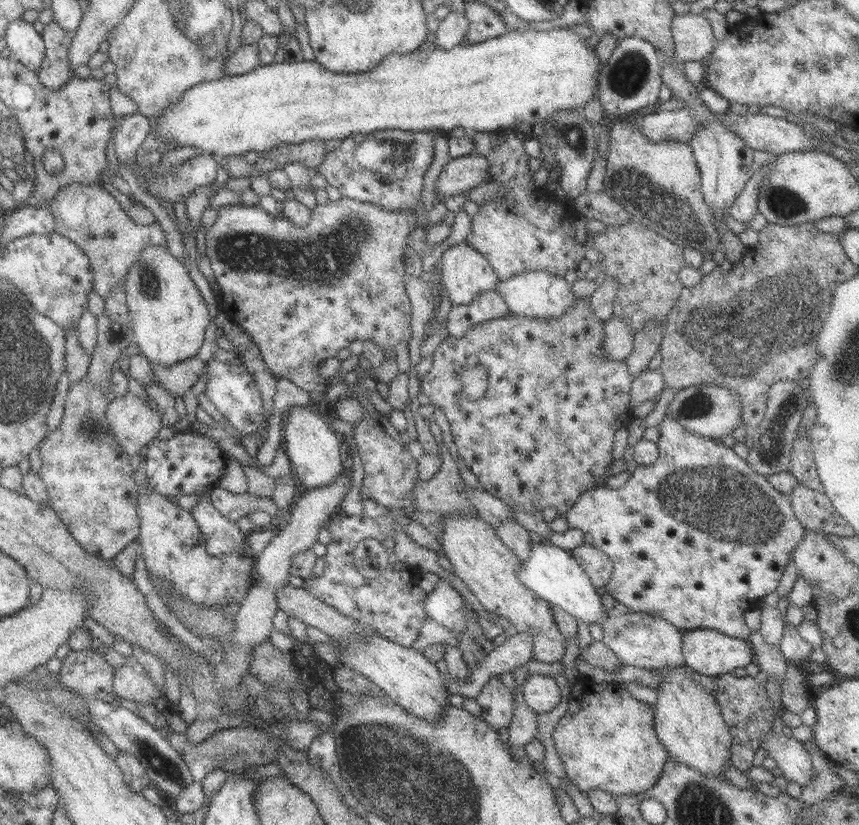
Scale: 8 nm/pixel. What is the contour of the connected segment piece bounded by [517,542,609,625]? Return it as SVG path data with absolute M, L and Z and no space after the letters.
M546 542L532 544L532 550L530 550L527 559L521 561L517 575L522 584L535 592L539 598L546 600L550 606L562 608L564 612L582 619L587 624L602 625L609 615L601 603L601 598L598 596L591 578L567 550Z

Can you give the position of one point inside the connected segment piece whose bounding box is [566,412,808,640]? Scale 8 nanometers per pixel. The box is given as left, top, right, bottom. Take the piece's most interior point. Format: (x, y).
(697, 538)

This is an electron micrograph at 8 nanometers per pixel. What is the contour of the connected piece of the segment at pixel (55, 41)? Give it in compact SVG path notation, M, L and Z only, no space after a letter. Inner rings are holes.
M55 22L46 25L45 32L42 32L45 58L37 75L39 81L50 90L60 90L74 76L74 70L68 64L73 36L73 32L66 32Z

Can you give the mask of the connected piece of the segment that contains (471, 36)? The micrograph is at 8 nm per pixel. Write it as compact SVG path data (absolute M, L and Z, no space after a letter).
M466 2L465 6L465 16L470 22L470 27L468 27L468 33L464 37L464 45L486 42L490 38L497 38L508 32L502 18L484 2Z

